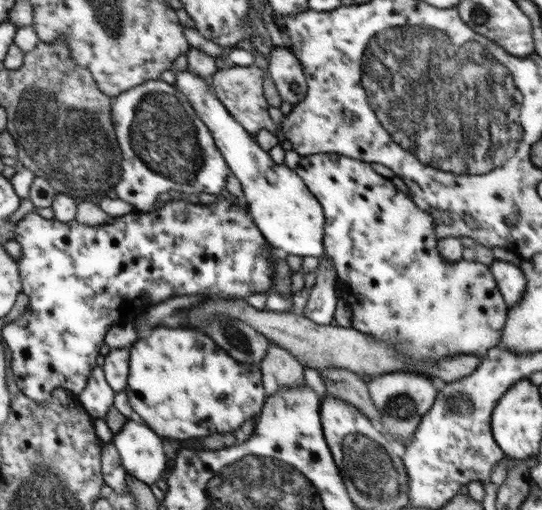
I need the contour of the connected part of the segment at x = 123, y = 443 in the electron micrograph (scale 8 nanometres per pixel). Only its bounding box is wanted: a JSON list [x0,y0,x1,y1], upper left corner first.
[113,418,169,485]

